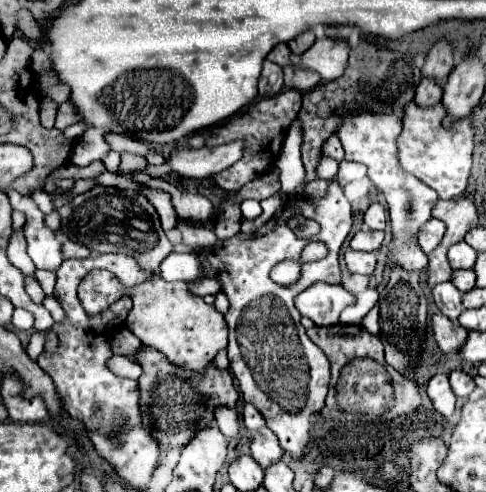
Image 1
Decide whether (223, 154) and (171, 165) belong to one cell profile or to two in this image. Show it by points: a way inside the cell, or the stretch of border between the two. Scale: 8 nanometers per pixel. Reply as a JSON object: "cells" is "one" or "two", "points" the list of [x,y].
{"cells":"one","points":[[197,165]]}

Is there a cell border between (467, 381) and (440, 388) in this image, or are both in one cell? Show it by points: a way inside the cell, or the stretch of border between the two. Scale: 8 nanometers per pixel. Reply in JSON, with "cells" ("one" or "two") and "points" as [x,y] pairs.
{"cells":"two","points":[[448,373],[452,391],[457,395],[457,397]]}

